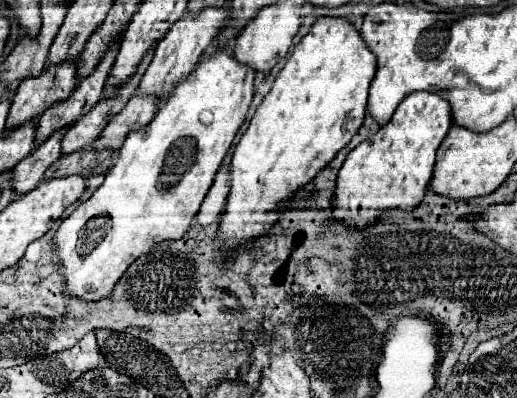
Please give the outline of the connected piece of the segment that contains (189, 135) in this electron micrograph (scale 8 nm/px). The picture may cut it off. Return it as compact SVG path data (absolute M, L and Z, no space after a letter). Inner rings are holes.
M225 49L213 51L203 57L203 61L191 75L187 75L183 83L177 83L173 95L161 105L153 121L139 129L139 133L131 133L125 139L119 159L107 171L103 185L87 201L83 201L71 213L71 217L61 221L53 237L53 247L57 249L59 265L63 267L67 297L81 301L99 301L111 297L117 281L135 259L157 245L157 241L181 239L185 235L209 187L213 185L215 173L219 171L239 127L245 121L249 103L253 99L253 79L255 71L251 67L237 63L235 57ZM91 219L99 219L101 227L89 229L87 223Z

